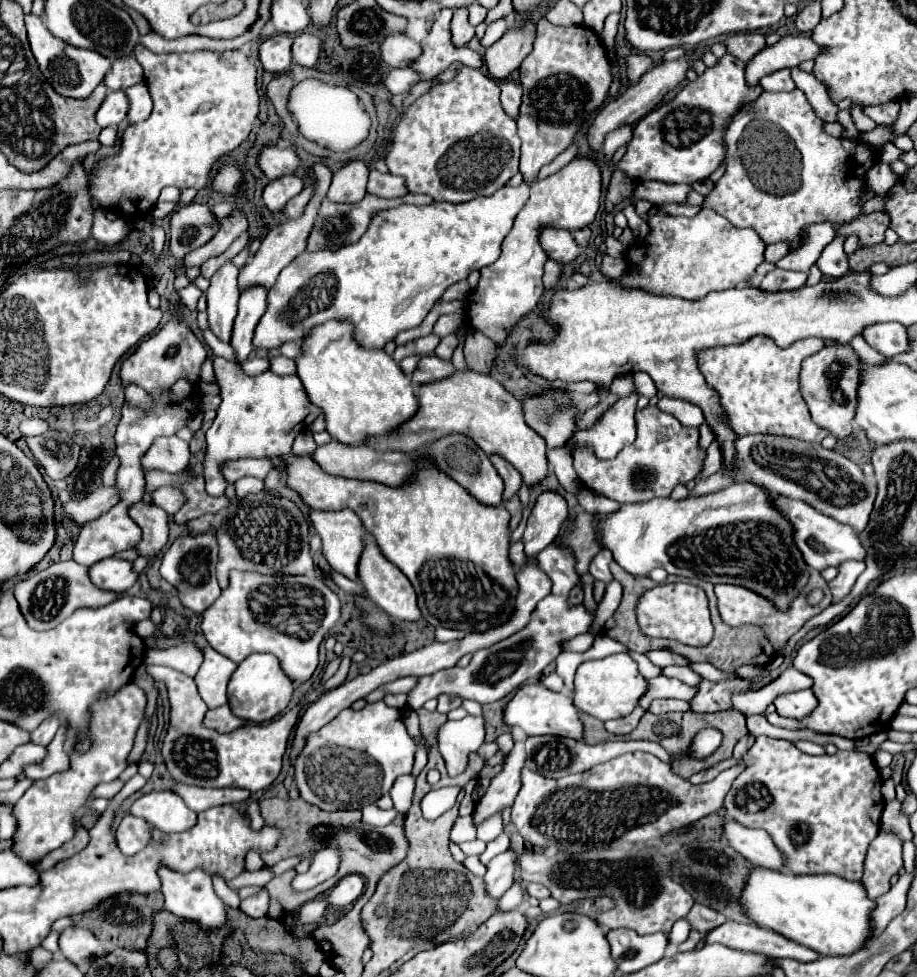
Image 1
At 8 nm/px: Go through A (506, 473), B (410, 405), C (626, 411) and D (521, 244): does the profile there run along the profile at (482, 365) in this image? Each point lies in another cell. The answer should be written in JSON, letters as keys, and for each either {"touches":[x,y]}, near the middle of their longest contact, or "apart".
{"A":{"touches":[477,371]},"B":"apart","C":"apart","D":{"touches":[485,335]}}

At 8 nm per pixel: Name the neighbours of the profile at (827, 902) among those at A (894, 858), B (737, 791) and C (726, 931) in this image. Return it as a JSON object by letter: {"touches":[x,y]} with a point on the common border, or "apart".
{"A":{"touches":[866,892]},"B":{"touches":[821,873]},"C":{"touches":[786,937]}}

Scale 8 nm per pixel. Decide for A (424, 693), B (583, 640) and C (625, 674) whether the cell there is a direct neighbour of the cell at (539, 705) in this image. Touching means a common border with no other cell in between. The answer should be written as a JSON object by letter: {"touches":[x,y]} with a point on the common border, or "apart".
{"A":{"touches":[526,682]},"B":"apart","C":{"touches":[573,703]}}

